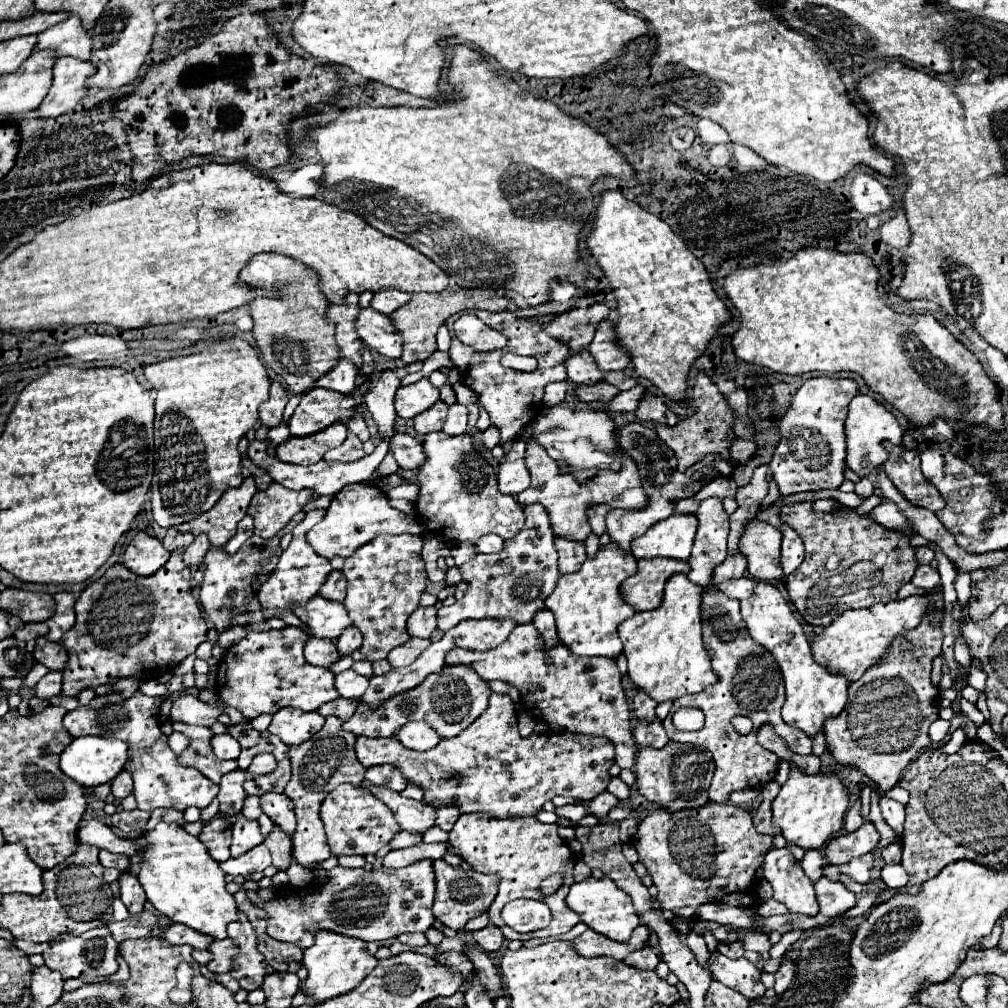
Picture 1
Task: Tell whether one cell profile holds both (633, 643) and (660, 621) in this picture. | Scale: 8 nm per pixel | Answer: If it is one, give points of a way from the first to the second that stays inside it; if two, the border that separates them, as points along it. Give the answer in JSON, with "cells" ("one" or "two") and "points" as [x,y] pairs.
{"cells":"one","points":[[644,630]]}

